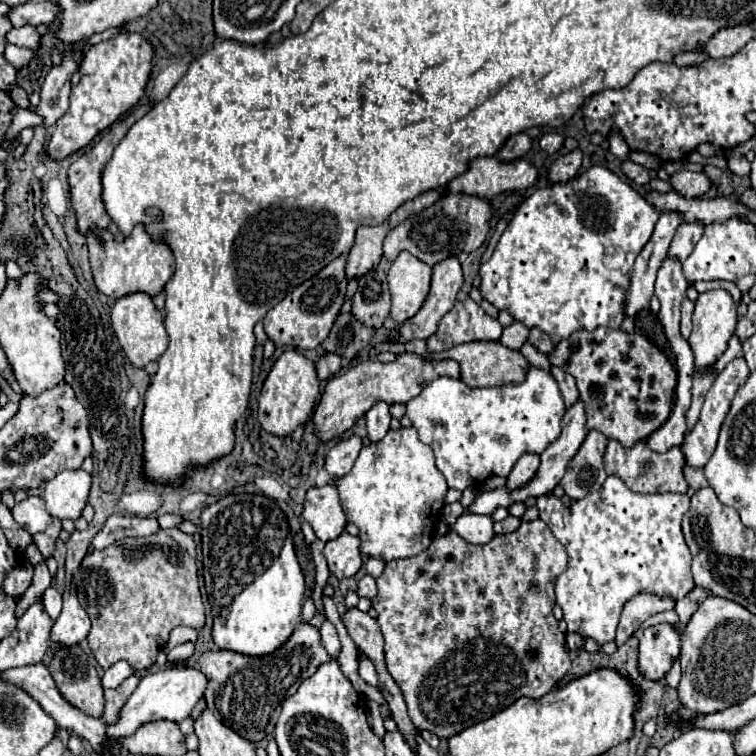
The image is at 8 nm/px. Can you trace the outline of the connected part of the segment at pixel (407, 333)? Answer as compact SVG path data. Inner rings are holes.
M451 255L451 257L435 263L431 291L429 291L423 307L417 311L417 315L407 319L399 327L397 341L405 343L411 339L431 337L437 331L439 319L453 307L461 285L463 285L463 271L461 271L457 255Z

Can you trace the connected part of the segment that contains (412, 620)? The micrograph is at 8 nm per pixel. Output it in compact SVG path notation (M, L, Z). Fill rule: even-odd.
M541 519L535 521L521 521L519 529L513 533L505 533L505 535L495 535L489 543L485 545L471 545L467 543L463 537L459 537L453 529L449 529L445 535L435 537L429 545L427 551L419 553L417 557L409 557L409 559L393 559L385 565L381 577L377 579L377 595L371 599L373 609L377 611L377 623L381 627L383 639L385 639L385 667L389 671L389 675L395 679L395 683L401 687L401 693L405 697L407 703L407 711L409 717L413 721L413 725L417 729L427 729L431 733L435 733L441 739L449 739L457 733L461 733L463 729L485 721L493 715L497 715L499 711L507 709L511 703L515 703L519 697L531 697L531 699L539 699L545 693L549 693L557 681L569 671L571 667L571 659L565 651L565 637L553 617L553 607L555 607L555 579L567 569L567 551L565 547L555 539L555 535L551 533L549 525Z

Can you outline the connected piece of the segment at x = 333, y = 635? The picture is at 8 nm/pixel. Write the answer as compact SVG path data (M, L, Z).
M325 619L323 627L321 627L321 643L325 647L325 651L331 655L331 657L337 657L339 651L341 651L341 643L339 643L339 637L337 637L337 631L333 627L331 621Z

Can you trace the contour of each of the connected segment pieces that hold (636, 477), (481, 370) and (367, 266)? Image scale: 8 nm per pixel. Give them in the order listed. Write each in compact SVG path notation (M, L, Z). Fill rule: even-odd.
M611 439L605 451L605 471L607 475L617 475L625 481L625 485L635 493L685 493L687 483L683 479L683 465L685 457L679 447L671 447L665 453L653 451L645 441L635 443L633 447L623 447L619 441Z
M473 341L455 345L445 353L429 353L427 359L455 359L461 365L461 381L469 387L501 387L507 383L521 383L525 379L525 371L529 369L529 361L499 341Z
M387 223L357 229L355 245L345 263L347 281L359 279L379 265L379 261L383 257L383 239L385 239L387 231L389 231Z

